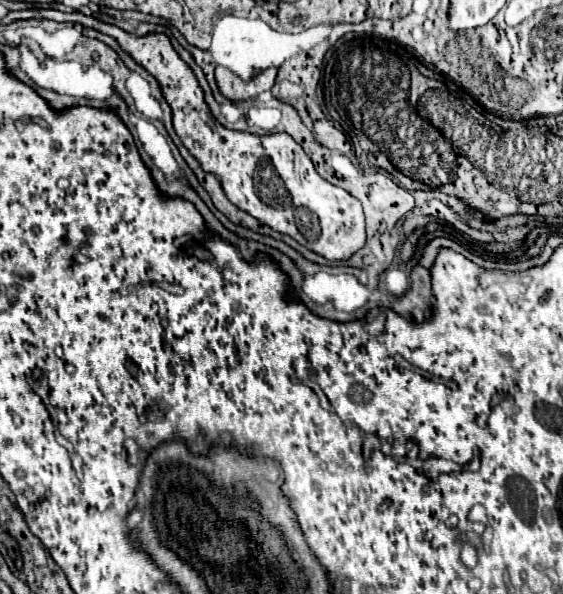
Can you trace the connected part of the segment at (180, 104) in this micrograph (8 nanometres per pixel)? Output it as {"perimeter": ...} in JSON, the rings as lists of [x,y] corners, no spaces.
{"perimeter":[[[68,16],[68,22],[82,24],[84,28],[92,28],[116,38],[120,48],[156,78],[164,100],[172,108],[172,124],[178,138],[200,162],[202,170],[214,174],[220,180],[226,198],[234,206],[248,212],[268,228],[292,236],[298,244],[330,262],[348,260],[366,244],[360,202],[344,188],[326,182],[314,170],[302,146],[296,144],[288,134],[254,136],[246,132],[232,132],[220,126],[212,118],[192,70],[180,60],[164,34],[148,34],[142,38],[120,30],[118,26],[104,24],[92,16],[84,16],[82,20]]]}

